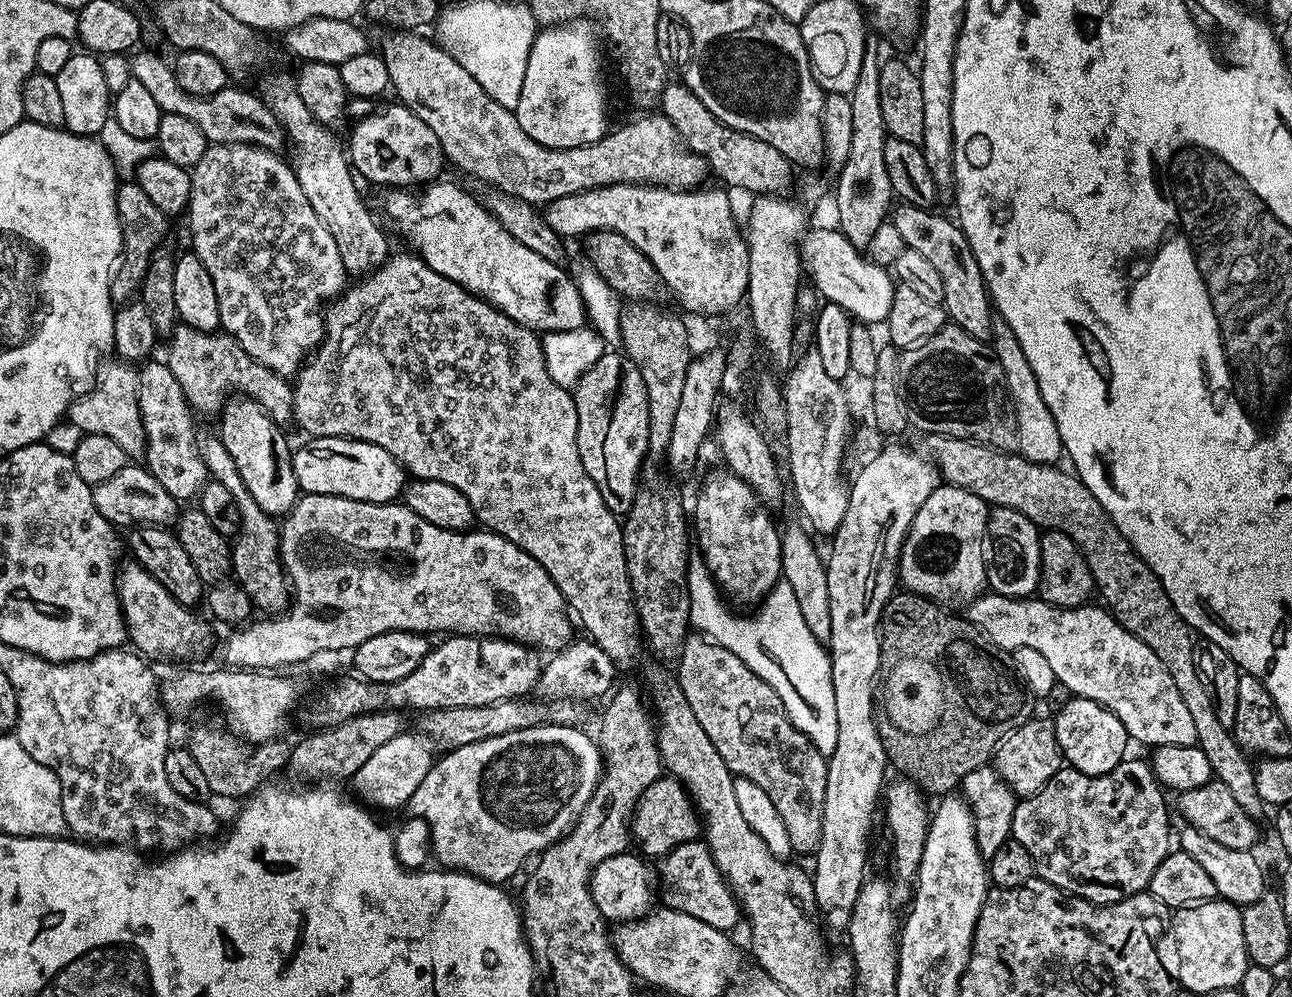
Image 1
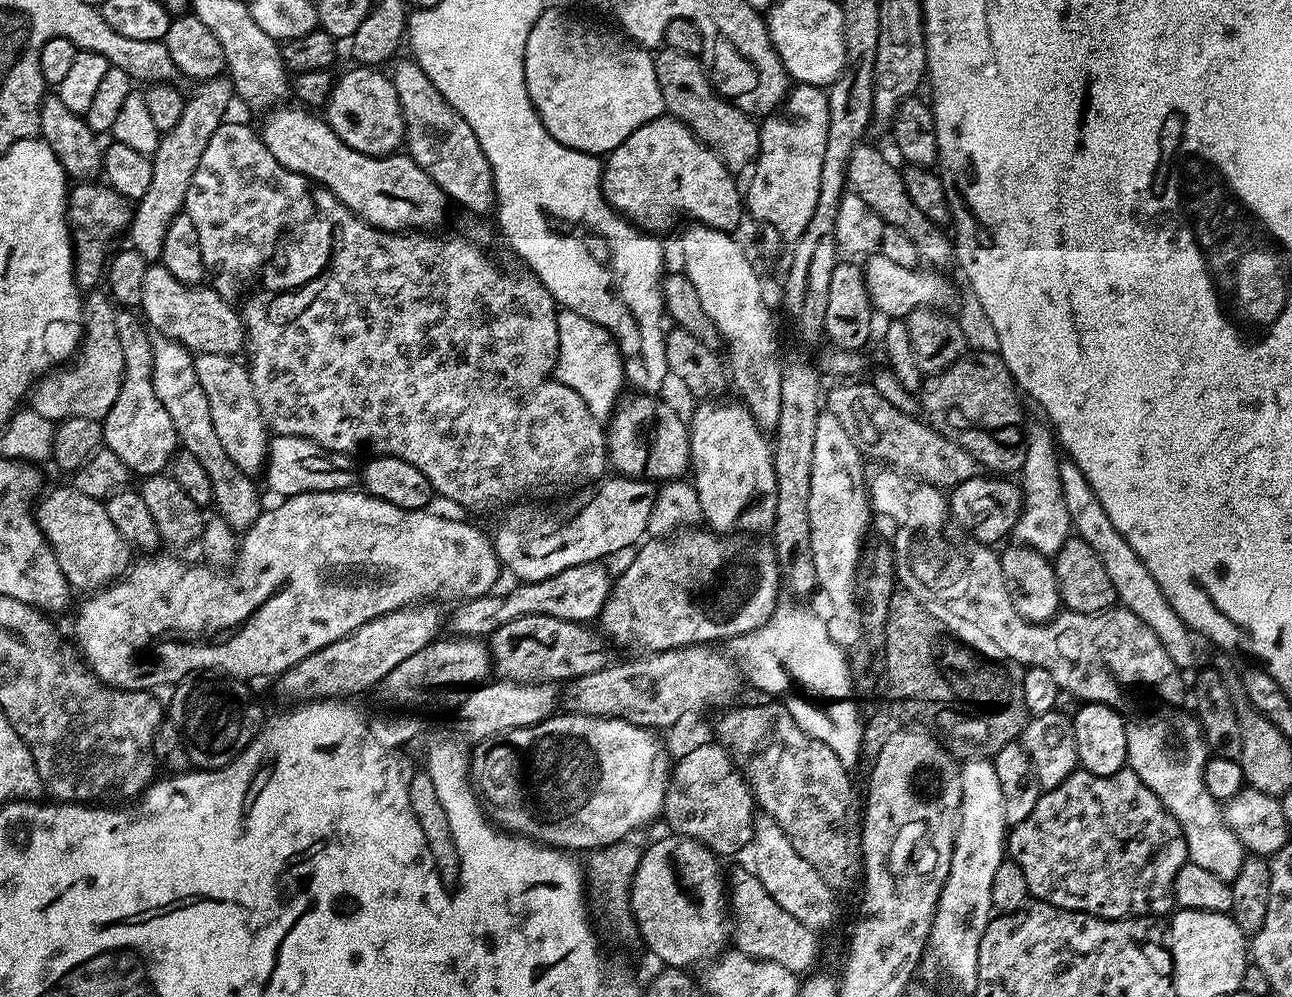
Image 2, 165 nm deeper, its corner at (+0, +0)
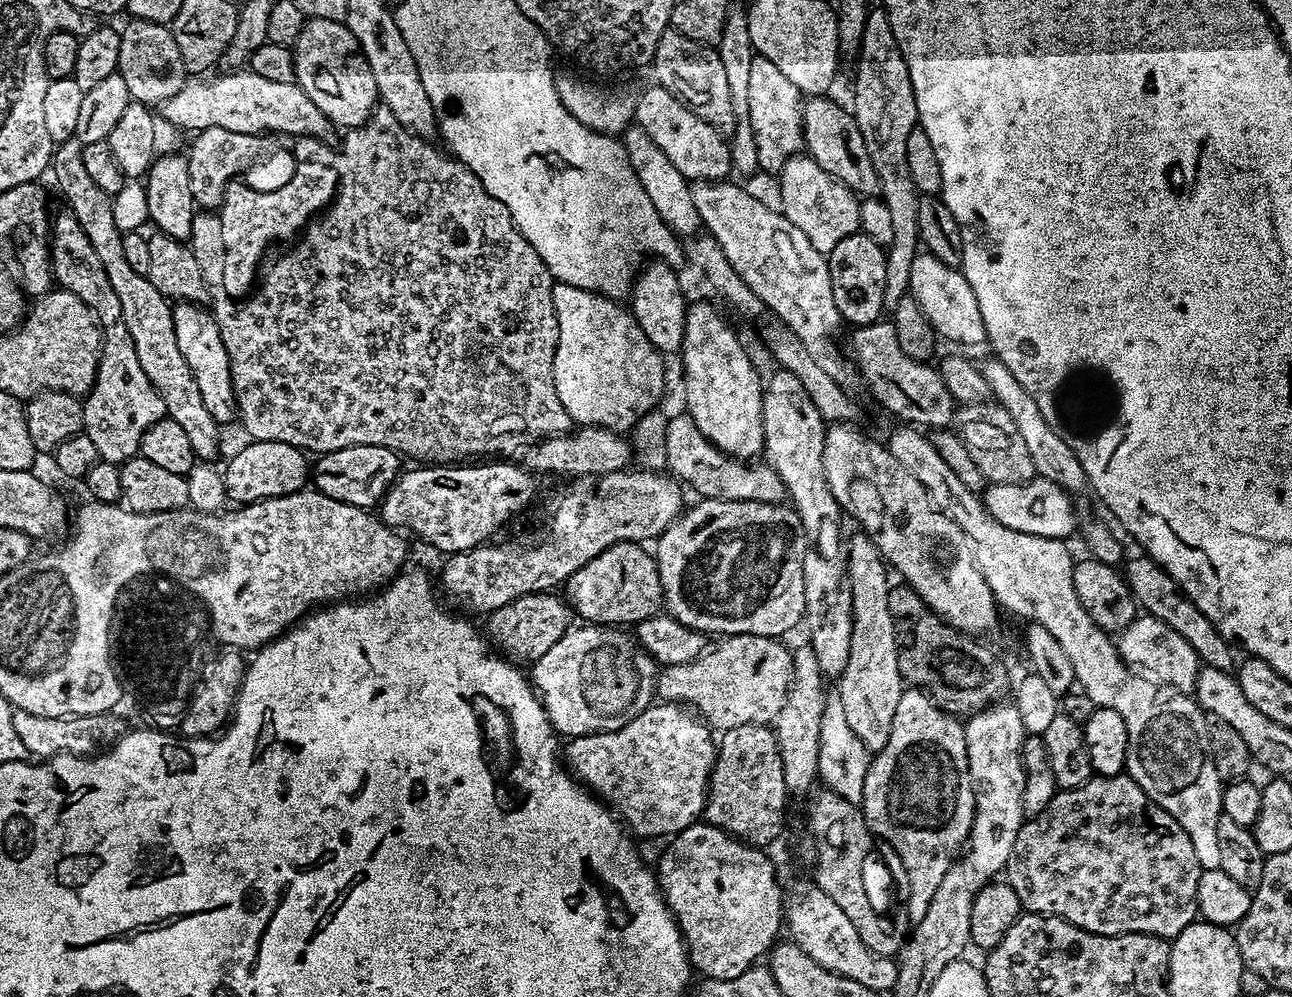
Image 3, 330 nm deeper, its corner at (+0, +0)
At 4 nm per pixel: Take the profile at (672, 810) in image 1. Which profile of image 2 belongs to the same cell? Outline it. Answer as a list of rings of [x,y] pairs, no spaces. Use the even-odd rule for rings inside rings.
[[[719,742],[700,744],[692,748],[680,761],[675,761],[670,772],[668,792],[664,795],[663,819],[668,819],[668,824],[677,836],[685,836],[696,840],[716,853],[717,857],[736,856],[740,851],[747,849],[752,842],[752,831],[756,825],[758,805],[756,797],[752,794],[752,787],[744,778],[744,773],[737,766],[727,748]]]

